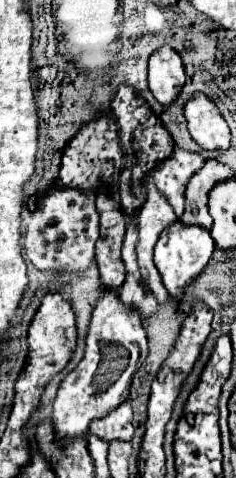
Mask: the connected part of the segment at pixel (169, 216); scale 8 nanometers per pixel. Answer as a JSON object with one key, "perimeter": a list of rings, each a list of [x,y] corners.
{"perimeter":[[[146,178],[146,188],[148,188],[148,198],[138,216],[138,246],[136,246],[138,266],[142,272],[142,282],[148,284],[158,304],[164,304],[170,296],[166,288],[162,286],[152,254],[154,254],[154,244],[158,242],[158,236],[166,228],[170,228],[170,224],[174,224],[178,218],[174,210],[170,208],[170,204],[164,200],[164,196],[158,192],[158,188],[152,184],[150,178]]]}

